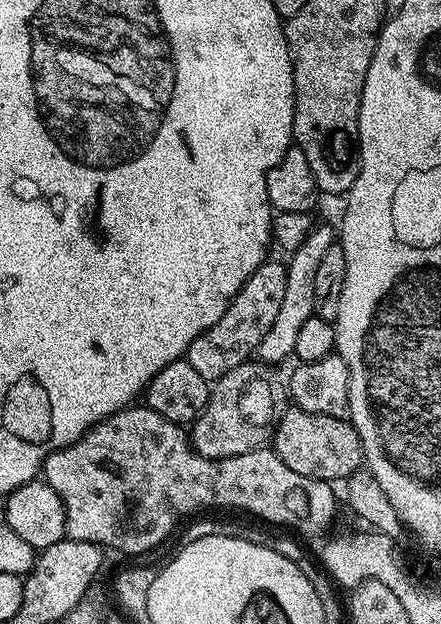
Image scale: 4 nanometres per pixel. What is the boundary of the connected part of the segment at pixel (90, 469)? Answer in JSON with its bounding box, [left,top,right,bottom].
[43,405,337,555]

